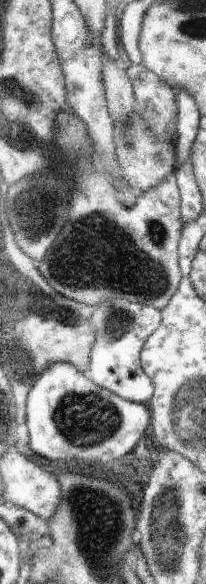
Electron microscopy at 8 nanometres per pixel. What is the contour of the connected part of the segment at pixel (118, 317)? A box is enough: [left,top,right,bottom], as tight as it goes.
[88,299,162,405]

